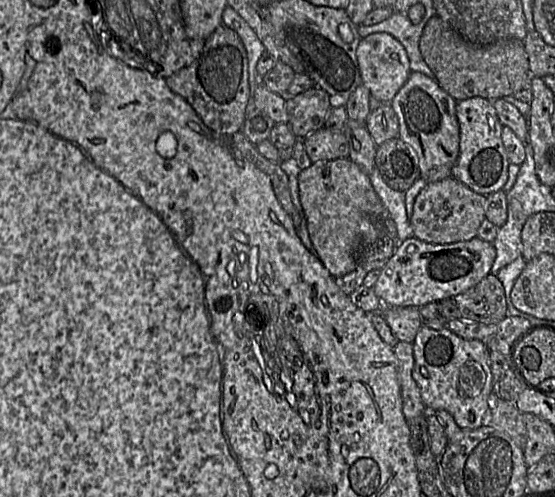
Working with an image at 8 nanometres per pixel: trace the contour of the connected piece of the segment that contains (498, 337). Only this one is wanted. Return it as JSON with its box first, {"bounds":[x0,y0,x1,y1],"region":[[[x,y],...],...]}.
{"bounds":[447,316,530,357],"region":[[[506,316],[501,322],[491,325],[452,319],[447,322],[447,329],[465,340],[479,340],[489,350],[507,357],[516,337],[530,325],[522,317]]]}

